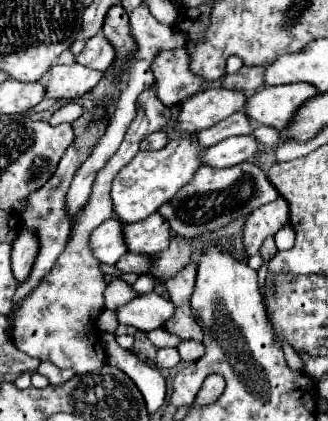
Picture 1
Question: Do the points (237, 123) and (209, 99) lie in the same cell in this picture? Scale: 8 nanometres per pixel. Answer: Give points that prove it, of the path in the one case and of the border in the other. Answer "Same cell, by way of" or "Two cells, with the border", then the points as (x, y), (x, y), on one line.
Two cells, with the border (196, 134), (228, 118), (231, 114), (242, 111)

